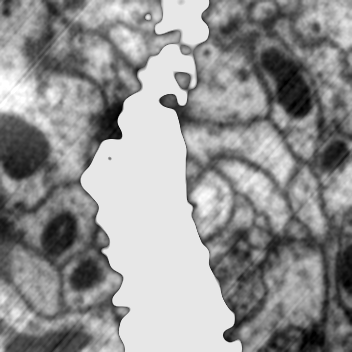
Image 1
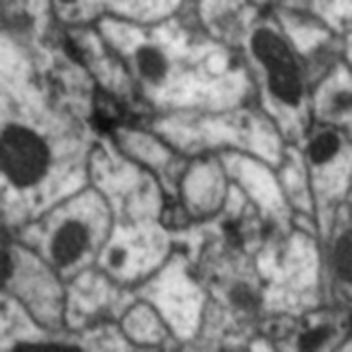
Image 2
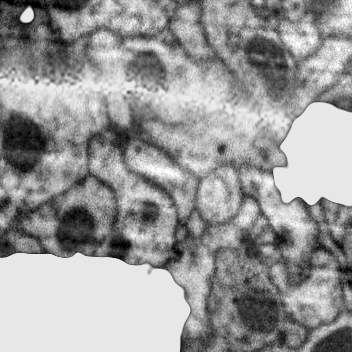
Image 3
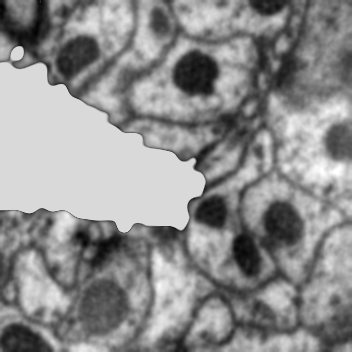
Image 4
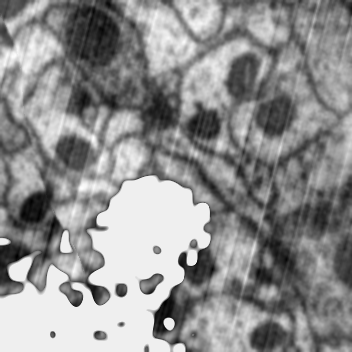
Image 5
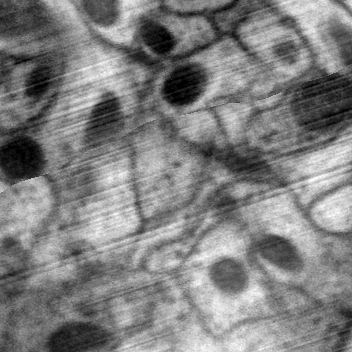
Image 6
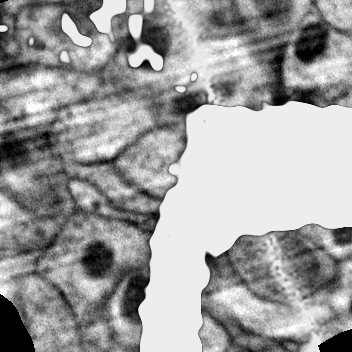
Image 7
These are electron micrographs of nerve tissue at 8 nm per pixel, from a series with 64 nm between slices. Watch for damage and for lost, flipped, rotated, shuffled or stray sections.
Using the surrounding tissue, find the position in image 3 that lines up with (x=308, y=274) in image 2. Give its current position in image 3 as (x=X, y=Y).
(x=324, y=288)

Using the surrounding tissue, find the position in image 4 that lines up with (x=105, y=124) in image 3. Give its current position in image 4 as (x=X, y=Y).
(x=256, y=123)

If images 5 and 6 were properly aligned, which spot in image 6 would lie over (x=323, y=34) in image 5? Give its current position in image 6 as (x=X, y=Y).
(x=306, y=331)

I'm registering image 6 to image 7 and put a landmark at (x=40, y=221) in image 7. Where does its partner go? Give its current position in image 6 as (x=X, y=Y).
(x=171, y=312)

